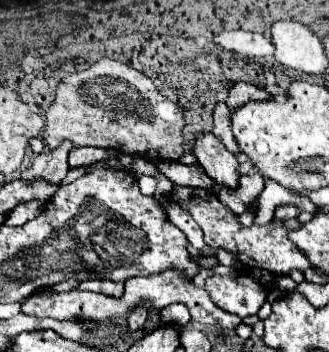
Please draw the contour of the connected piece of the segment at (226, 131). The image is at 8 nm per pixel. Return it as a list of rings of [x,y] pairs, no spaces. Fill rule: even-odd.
[[[216,103],[212,119],[214,119],[214,133],[216,133],[216,137],[222,141],[222,145],[230,153],[238,155],[240,151],[238,151],[238,145],[236,145],[236,141],[232,137],[232,131],[230,131],[230,109],[226,107],[226,103]]]

